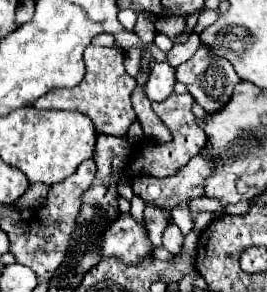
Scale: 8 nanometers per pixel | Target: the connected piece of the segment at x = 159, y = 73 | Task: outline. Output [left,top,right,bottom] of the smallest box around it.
[145,62,175,102]

